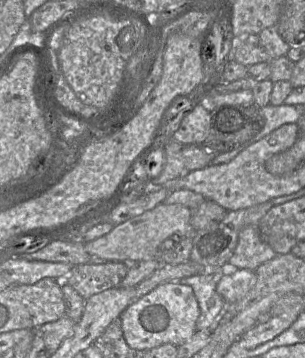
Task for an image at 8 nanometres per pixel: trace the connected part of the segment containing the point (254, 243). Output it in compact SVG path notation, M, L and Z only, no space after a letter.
M248 225L239 233L238 243L228 261L228 267L255 271L276 255L272 247L263 240L259 226Z

